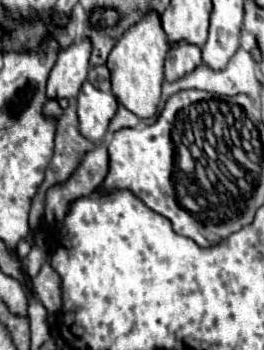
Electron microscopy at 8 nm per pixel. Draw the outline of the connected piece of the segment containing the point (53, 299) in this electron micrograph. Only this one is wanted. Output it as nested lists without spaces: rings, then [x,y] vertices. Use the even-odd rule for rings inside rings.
[[[50,265],[40,267],[38,275],[34,277],[34,291],[48,313],[56,313],[60,309],[60,305],[62,305],[60,277]]]

